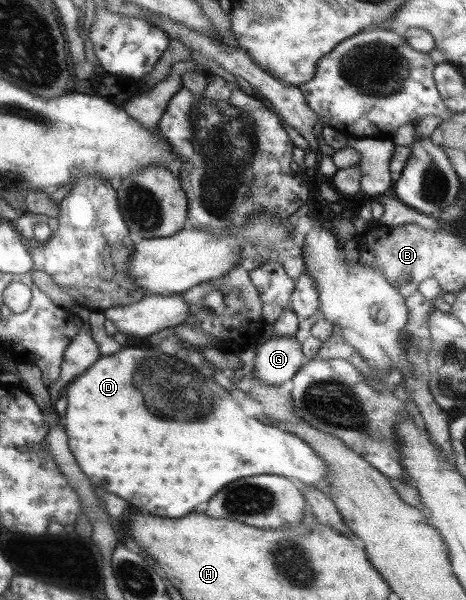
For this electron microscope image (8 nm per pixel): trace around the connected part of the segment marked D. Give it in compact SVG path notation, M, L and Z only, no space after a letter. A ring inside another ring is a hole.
M148 347L147 350L125 348L111 356L100 355L91 368L68 383L65 396L67 412L60 422L65 426L69 450L81 472L93 486L123 498L147 514L181 518L197 504L207 502L223 484L262 474L286 476L296 484L321 489L329 497L324 479L326 468L306 443L284 430L247 417L236 401L229 397L228 391L214 387L212 378L207 378L173 355L165 355ZM151 412L167 414L165 418L173 422L161 420Z

